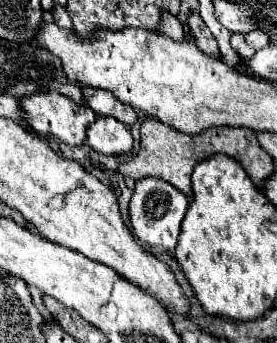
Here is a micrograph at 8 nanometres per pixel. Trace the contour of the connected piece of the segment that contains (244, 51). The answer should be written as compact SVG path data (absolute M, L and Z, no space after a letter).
M232 33L232 37L230 37L230 45L232 45L232 49L234 49L240 57L250 57L252 51L254 51L254 49L248 49L248 47L246 47L244 35L240 35L240 33Z

